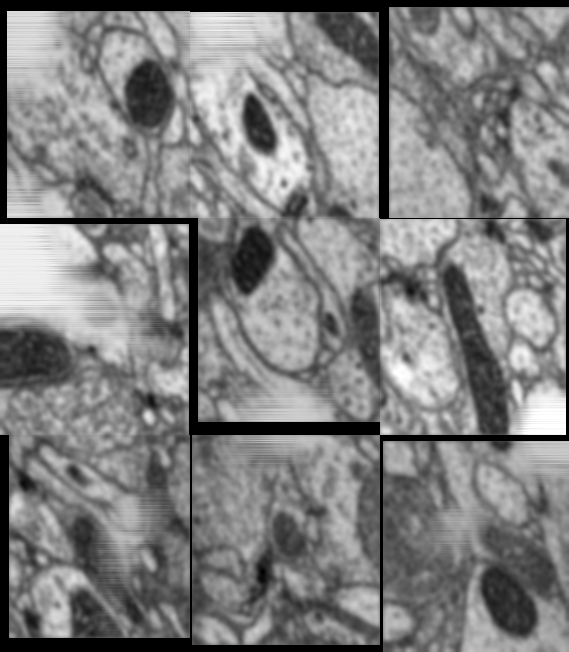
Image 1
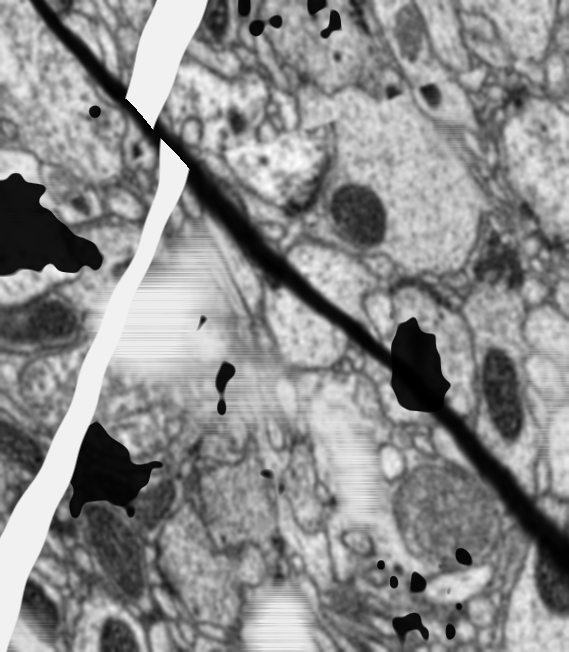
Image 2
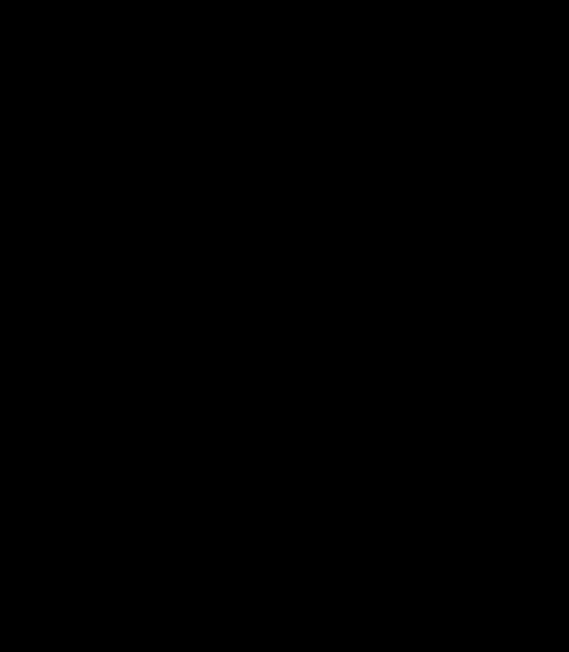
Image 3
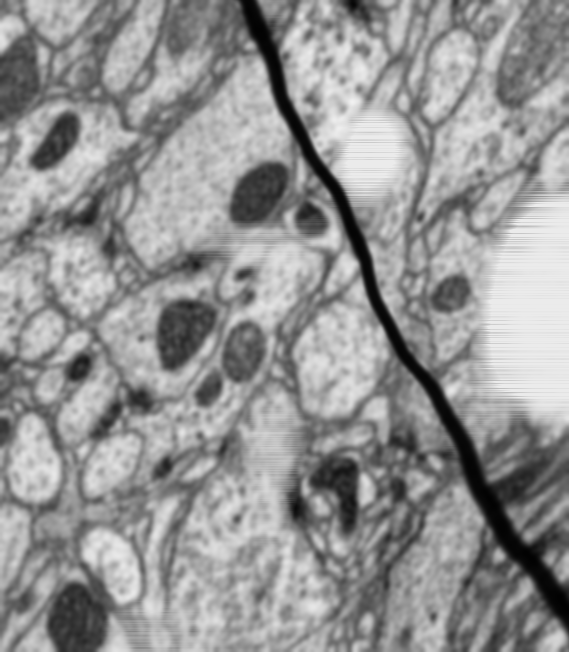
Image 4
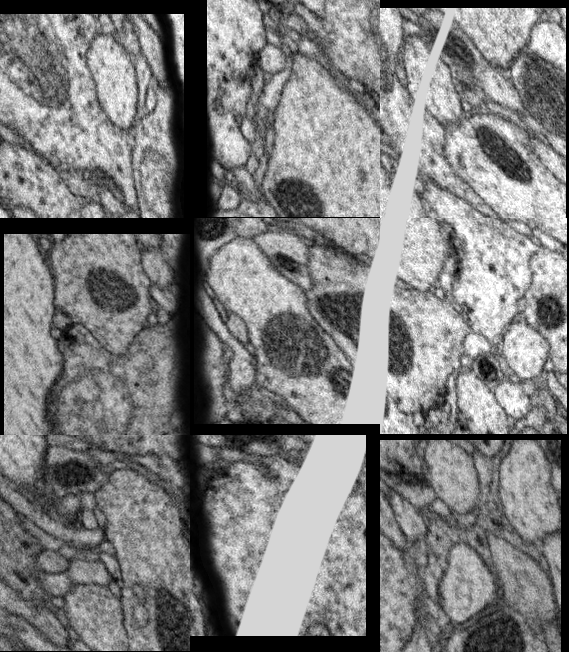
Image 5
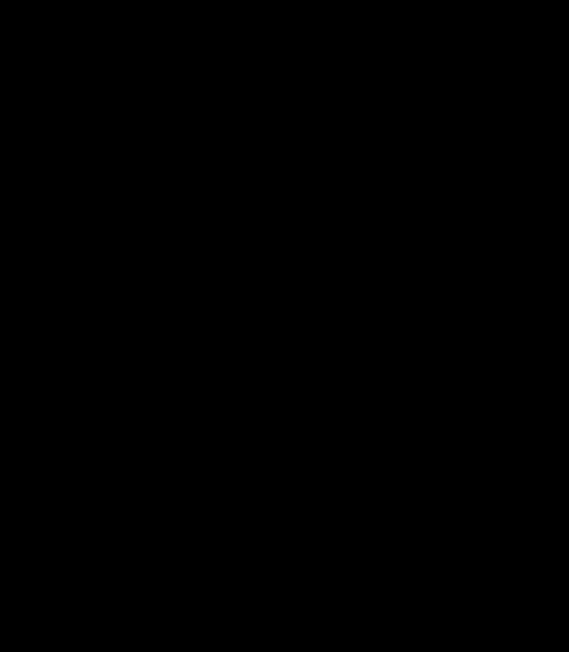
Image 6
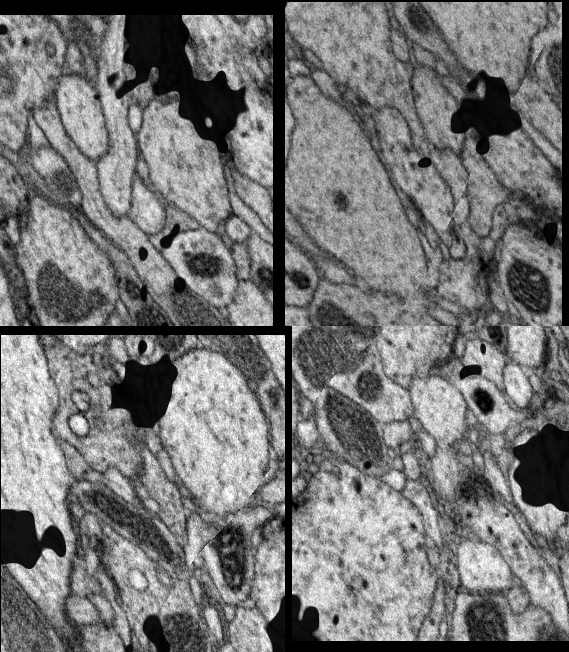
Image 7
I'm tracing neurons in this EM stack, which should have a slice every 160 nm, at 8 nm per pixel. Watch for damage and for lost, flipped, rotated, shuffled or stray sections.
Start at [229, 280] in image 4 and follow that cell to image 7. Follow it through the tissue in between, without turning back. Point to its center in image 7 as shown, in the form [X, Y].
[291, 272]

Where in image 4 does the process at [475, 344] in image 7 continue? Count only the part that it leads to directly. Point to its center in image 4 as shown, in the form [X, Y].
[88, 411]

